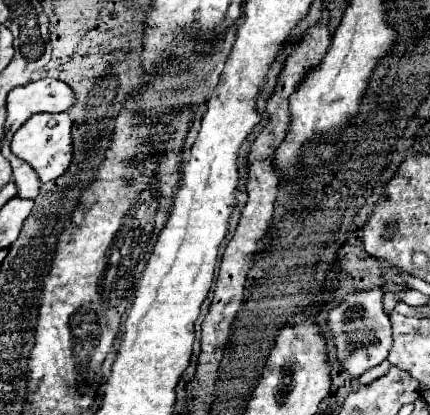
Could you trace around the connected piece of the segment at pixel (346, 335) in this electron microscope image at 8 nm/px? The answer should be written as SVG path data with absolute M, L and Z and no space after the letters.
M378 287L354 291L348 293L344 299L340 299L338 303L334 303L334 307L328 311L326 327L334 335L338 363L352 377L360 377L362 373L380 365L388 357L392 345L392 329L390 329L388 315L384 313L382 297L384 291Z

